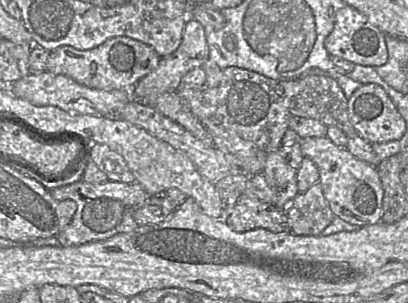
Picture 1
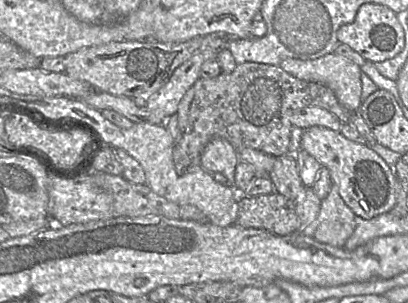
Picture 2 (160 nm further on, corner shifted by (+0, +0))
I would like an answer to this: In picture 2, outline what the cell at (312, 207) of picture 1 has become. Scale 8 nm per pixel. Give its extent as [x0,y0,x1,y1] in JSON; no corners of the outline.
[312,186,355,247]

